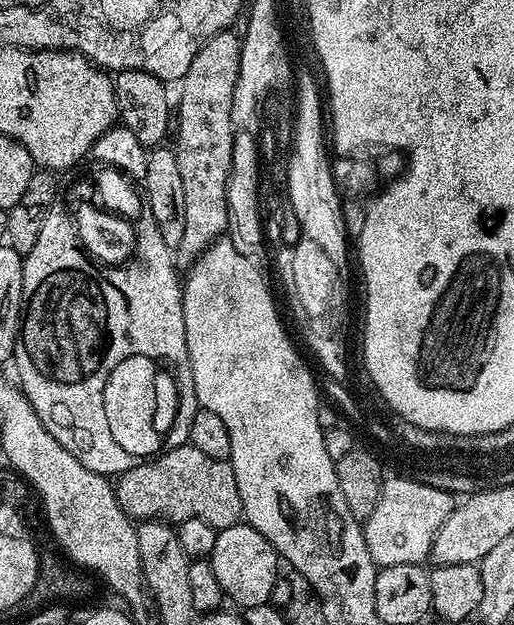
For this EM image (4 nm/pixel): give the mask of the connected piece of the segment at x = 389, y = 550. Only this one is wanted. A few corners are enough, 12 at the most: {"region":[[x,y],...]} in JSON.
{"region":[[385,478],[362,523],[377,568],[423,564],[457,500]]}

